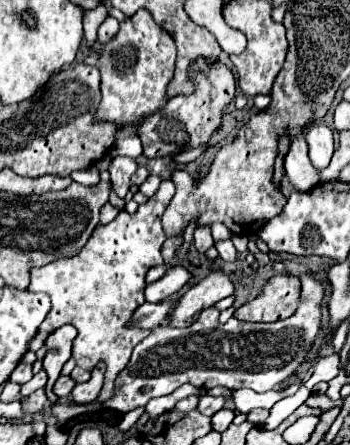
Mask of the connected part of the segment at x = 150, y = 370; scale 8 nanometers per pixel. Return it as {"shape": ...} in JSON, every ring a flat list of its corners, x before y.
{"shape":[[313,273,301,275,301,299,299,309,283,321,275,323,245,323,231,317,227,323,219,321,219,311,209,307,201,317,185,329,159,325,133,349,129,365,119,373,115,381,115,395,107,403,77,405,69,399,61,399,51,405,53,415,65,423,81,413,97,411,101,407,127,413,135,407,145,407,149,399,171,395,183,383,191,383,199,389,211,389,223,385,231,391,253,389,257,393,273,389,295,373,305,361,307,351,321,331,321,315,325,301,325,283,317,281]]}

